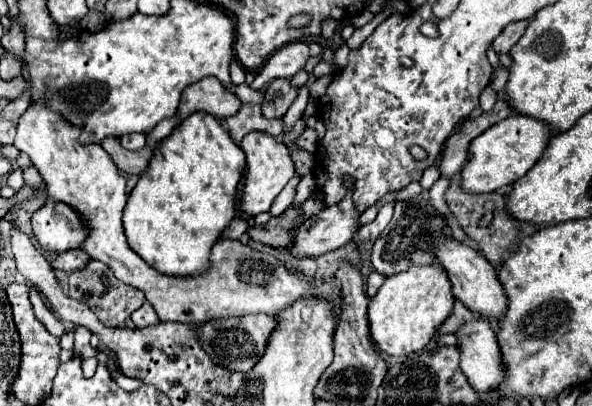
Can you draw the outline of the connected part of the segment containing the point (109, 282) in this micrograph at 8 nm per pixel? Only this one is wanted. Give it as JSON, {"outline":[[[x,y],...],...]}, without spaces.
{"outline":[[[90,261],[84,269],[74,271],[70,275],[68,295],[76,301],[86,303],[96,313],[96,317],[108,327],[120,327],[146,301],[146,295],[140,289],[124,285],[120,279],[116,279],[112,269],[108,269],[108,265],[104,265],[102,261]]]}

